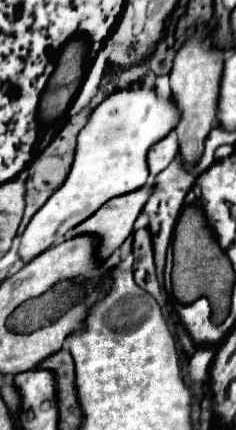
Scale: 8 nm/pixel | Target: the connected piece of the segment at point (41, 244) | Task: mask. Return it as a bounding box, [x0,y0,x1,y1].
[19,85,179,263]

